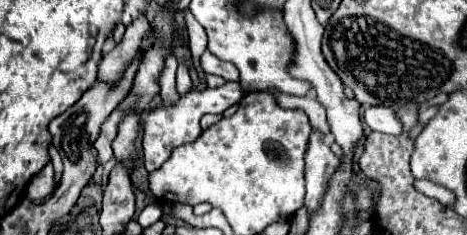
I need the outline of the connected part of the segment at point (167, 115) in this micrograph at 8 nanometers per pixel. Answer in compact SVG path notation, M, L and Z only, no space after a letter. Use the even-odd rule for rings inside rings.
M226 81L222 87L216 87L216 89L202 89L202 91L192 89L190 93L180 97L176 105L162 103L156 109L152 109L144 123L144 165L146 169L148 171L158 169L170 157L174 147L196 141L198 135L202 133L200 117L204 113L224 113L230 105L238 103L242 97L244 97L244 89L240 81Z

